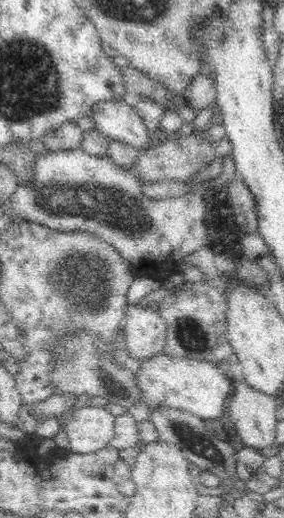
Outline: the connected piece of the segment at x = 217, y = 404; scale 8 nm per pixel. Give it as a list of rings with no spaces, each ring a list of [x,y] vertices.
[[[164,352],[154,357],[140,360],[140,364],[134,370],[134,377],[136,377],[136,387],[140,389],[140,400],[128,412],[139,424],[148,421],[151,414],[160,407],[186,411],[204,420],[206,418],[209,420],[218,419],[226,411],[227,401],[235,383],[226,374],[224,368],[214,365],[210,361],[170,357]]]

